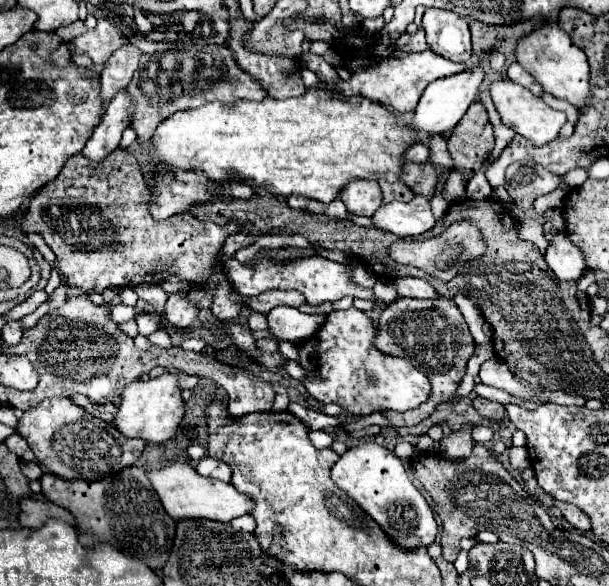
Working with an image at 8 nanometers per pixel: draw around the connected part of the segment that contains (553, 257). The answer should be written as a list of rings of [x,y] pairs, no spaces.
[[[565,230],[549,240],[545,260],[559,280],[579,280],[587,268],[583,252],[569,240]]]

